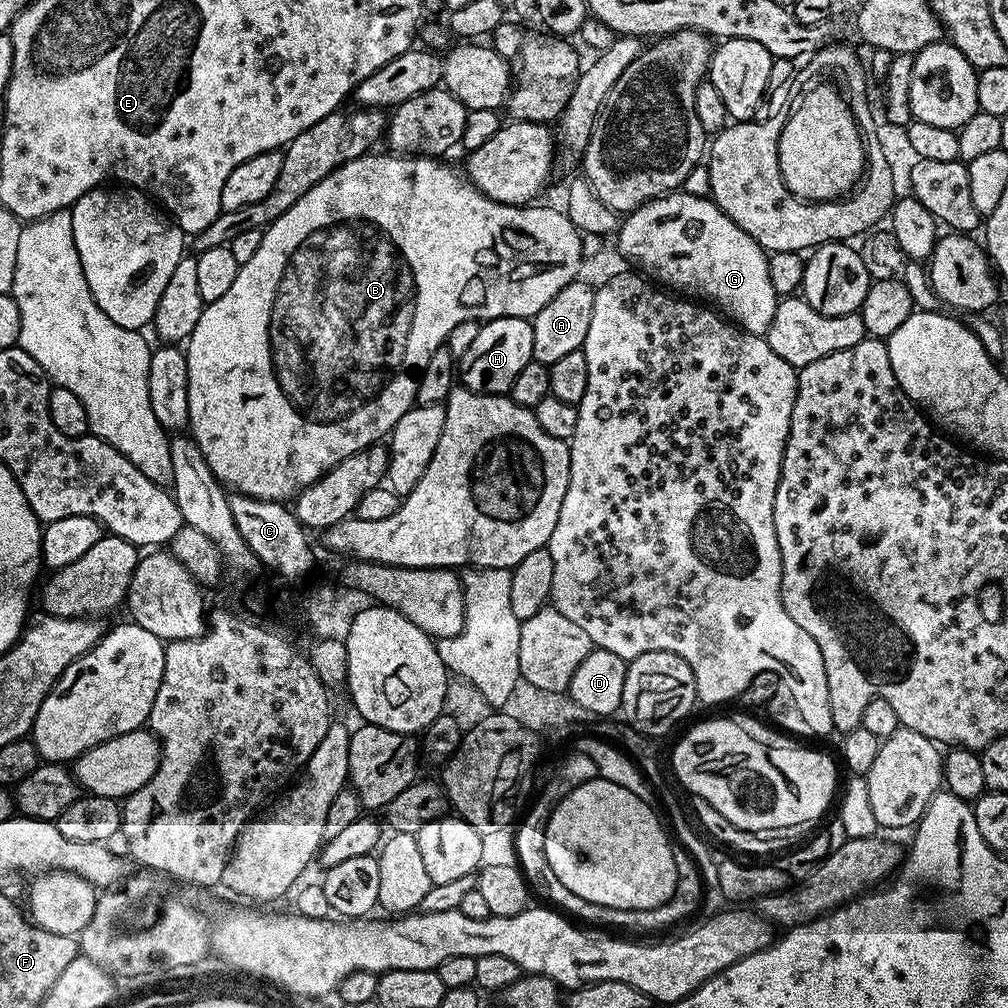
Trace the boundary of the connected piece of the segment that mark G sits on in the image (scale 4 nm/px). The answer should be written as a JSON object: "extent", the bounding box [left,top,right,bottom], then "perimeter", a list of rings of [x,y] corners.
{"extent":[619,190,778,336],"perimeter":[[[681,190],[659,196],[657,200],[646,202],[627,213],[619,225],[619,236],[621,254],[626,259],[633,260],[637,264],[635,267],[657,285],[715,306],[733,325],[755,336],[764,336],[770,330],[778,297],[774,286],[770,286],[769,253],[741,226],[736,225],[713,199],[694,196]]]}

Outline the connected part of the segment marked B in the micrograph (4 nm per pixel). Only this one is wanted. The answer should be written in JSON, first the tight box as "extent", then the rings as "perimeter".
{"extent":[186,155,582,501],"perimeter":[[[376,155],[346,162],[322,178],[314,190],[306,190],[286,214],[267,225],[263,229],[262,246],[258,246],[254,258],[240,265],[238,278],[234,278],[230,290],[222,294],[220,303],[205,307],[198,318],[198,326],[194,326],[186,341],[190,435],[198,450],[202,450],[202,458],[206,458],[216,479],[233,493],[259,500],[291,501],[303,488],[318,482],[318,478],[338,466],[342,458],[350,458],[350,454],[383,441],[391,433],[398,418],[413,407],[416,381],[426,362],[430,362],[430,354],[445,347],[445,340],[454,326],[471,320],[487,322],[507,316],[534,317],[558,290],[562,290],[562,286],[577,279],[579,272],[576,271],[582,261],[582,236],[561,209],[559,212],[556,208],[494,202],[479,192],[461,169],[459,172],[430,156]]]}

